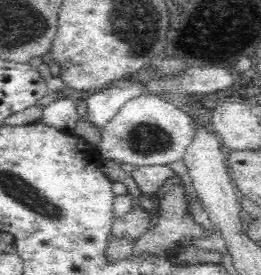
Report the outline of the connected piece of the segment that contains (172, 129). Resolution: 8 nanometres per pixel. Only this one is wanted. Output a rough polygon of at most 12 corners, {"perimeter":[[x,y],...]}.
{"perimeter":[[151,93],[101,126],[99,156],[117,164],[181,160],[190,120]]}

